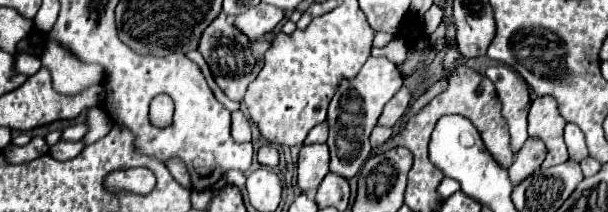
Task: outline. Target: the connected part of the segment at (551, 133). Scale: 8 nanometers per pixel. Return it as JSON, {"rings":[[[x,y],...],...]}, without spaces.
{"rings":[[[538,97],[530,109],[528,133],[532,137],[540,137],[548,149],[548,155],[546,155],[546,161],[542,163],[542,169],[564,163],[568,159],[562,131],[564,131],[564,119],[558,113],[556,99],[554,97]]]}

